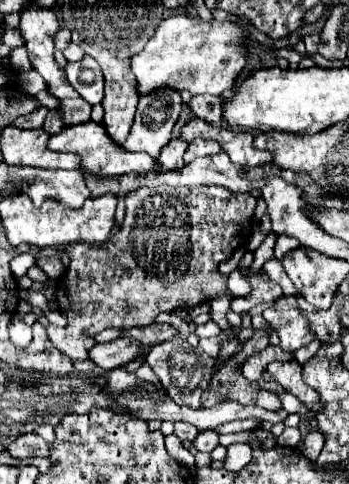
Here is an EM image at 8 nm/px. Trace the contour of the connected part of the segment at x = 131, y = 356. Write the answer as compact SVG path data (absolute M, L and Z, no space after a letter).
M120 337L114 341L106 341L106 343L96 343L90 353L88 359L102 371L112 371L118 367L124 367L126 363L134 361L138 355L144 355L144 347L136 341L130 341L130 337Z

